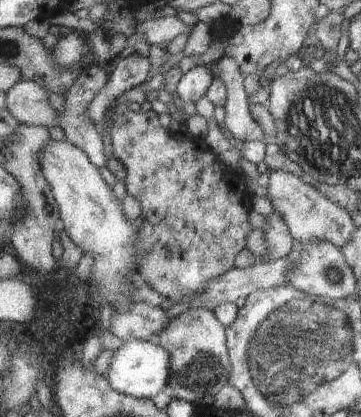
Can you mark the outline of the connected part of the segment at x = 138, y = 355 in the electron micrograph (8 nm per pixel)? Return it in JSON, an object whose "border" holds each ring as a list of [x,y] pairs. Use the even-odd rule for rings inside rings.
{"border":[[[134,339],[115,350],[105,375],[111,389],[139,399],[151,399],[168,390],[169,368],[169,354],[165,348],[152,341]]]}

